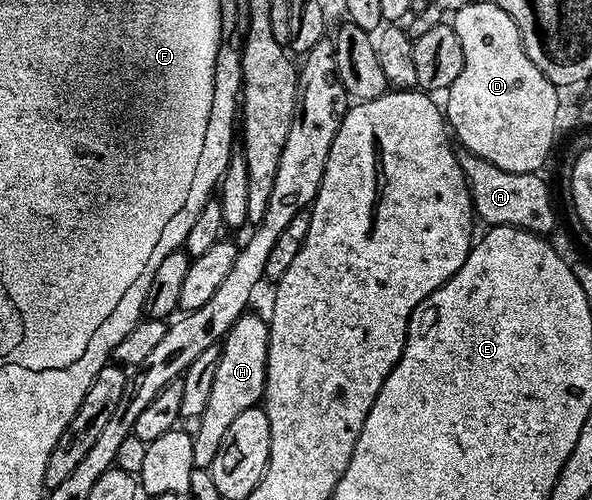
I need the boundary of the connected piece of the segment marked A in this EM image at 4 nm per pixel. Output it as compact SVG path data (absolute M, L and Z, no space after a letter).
M460 149L457 157L459 167L467 181L471 193L471 205L474 213L488 227L516 226L519 230L528 230L530 234L550 235L556 229L555 202L551 199L551 190L547 182L538 173L522 174L521 172L505 172L505 168L497 168L483 160L481 156Z

